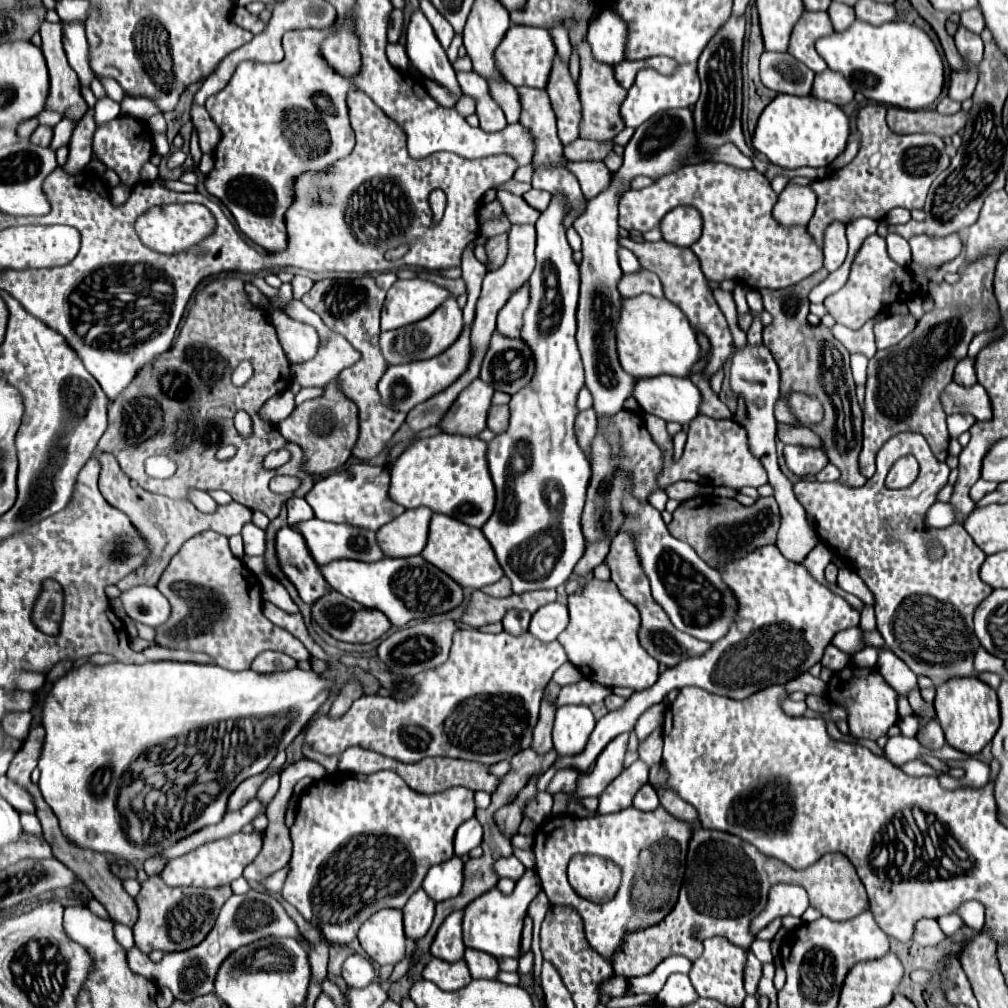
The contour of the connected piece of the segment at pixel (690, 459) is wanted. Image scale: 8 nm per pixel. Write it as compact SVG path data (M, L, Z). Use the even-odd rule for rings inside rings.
M645 415L645 425L651 433L651 437L657 441L657 445L663 449L665 453L665 467L659 475L659 485L667 487L673 485L677 481L695 481L699 485L709 485L709 487L717 487L717 485L725 485L725 487L733 487L733 489L741 489L745 485L751 487L759 487L767 483L767 471L763 469L761 461L755 459L755 455L751 453L749 445L747 445L747 431L735 423L733 419L711 419L705 415L699 415L691 425L689 425L689 435L687 435L687 443L685 443L685 451L679 463L671 461L671 453L673 453L673 439L667 433L667 422L655 415Z

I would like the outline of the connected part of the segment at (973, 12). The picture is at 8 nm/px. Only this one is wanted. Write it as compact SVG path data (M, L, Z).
M979 7L977 9L969 9L961 15L961 25L973 33L981 33L985 29L985 23L983 23L983 17L981 17L981 11Z

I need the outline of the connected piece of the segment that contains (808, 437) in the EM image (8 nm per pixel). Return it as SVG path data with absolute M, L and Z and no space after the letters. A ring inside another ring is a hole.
M777 425L777 435L783 443L801 443L807 447L819 447L819 437L803 427L793 427L793 425Z

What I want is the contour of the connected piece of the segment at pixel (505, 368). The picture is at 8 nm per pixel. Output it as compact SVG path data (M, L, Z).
M495 331L481 363L481 379L497 391L511 393L511 389L523 389L533 373L535 359L531 357L531 349L523 345L523 339L509 339Z

